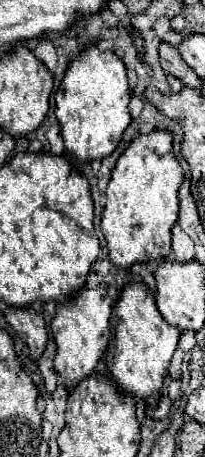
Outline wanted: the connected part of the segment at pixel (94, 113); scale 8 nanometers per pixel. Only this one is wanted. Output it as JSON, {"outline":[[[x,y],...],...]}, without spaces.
{"outline":[[[95,46],[87,48],[69,64],[67,74],[55,94],[55,102],[55,116],[61,126],[65,152],[69,156],[77,158],[79,162],[103,160],[111,156],[131,122],[125,64],[111,50],[99,52]]]}

